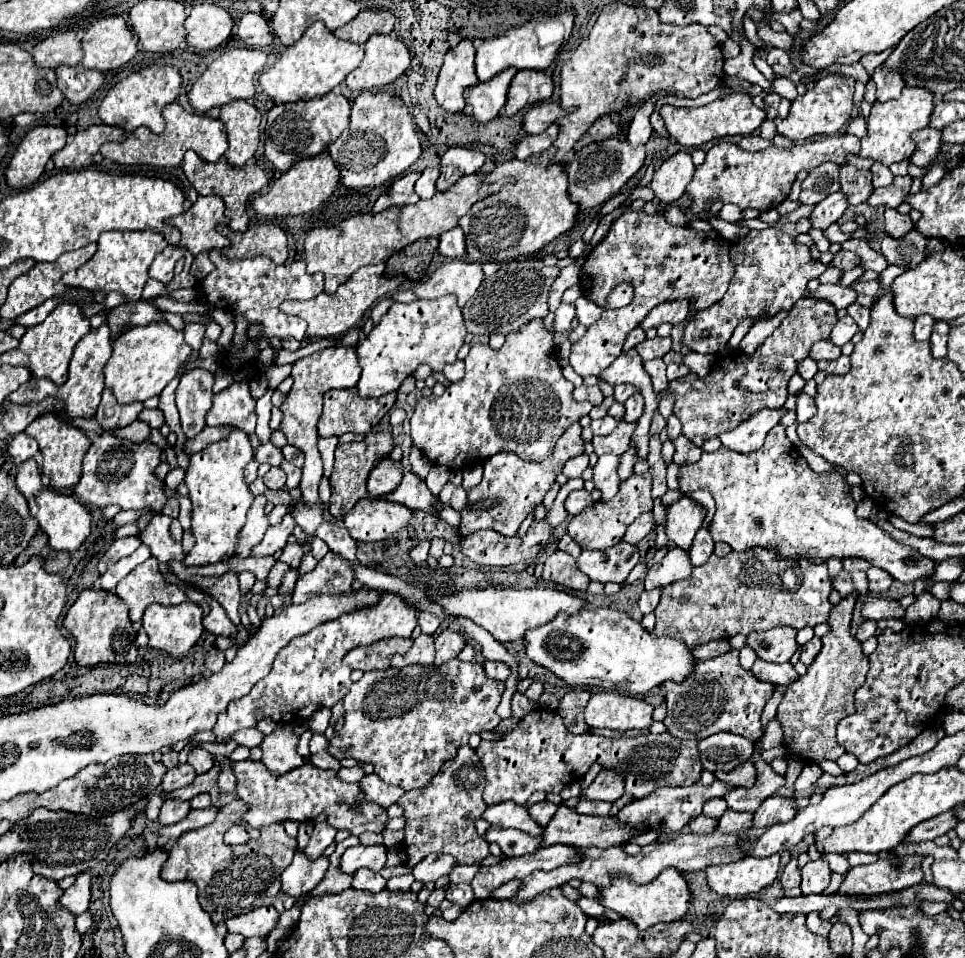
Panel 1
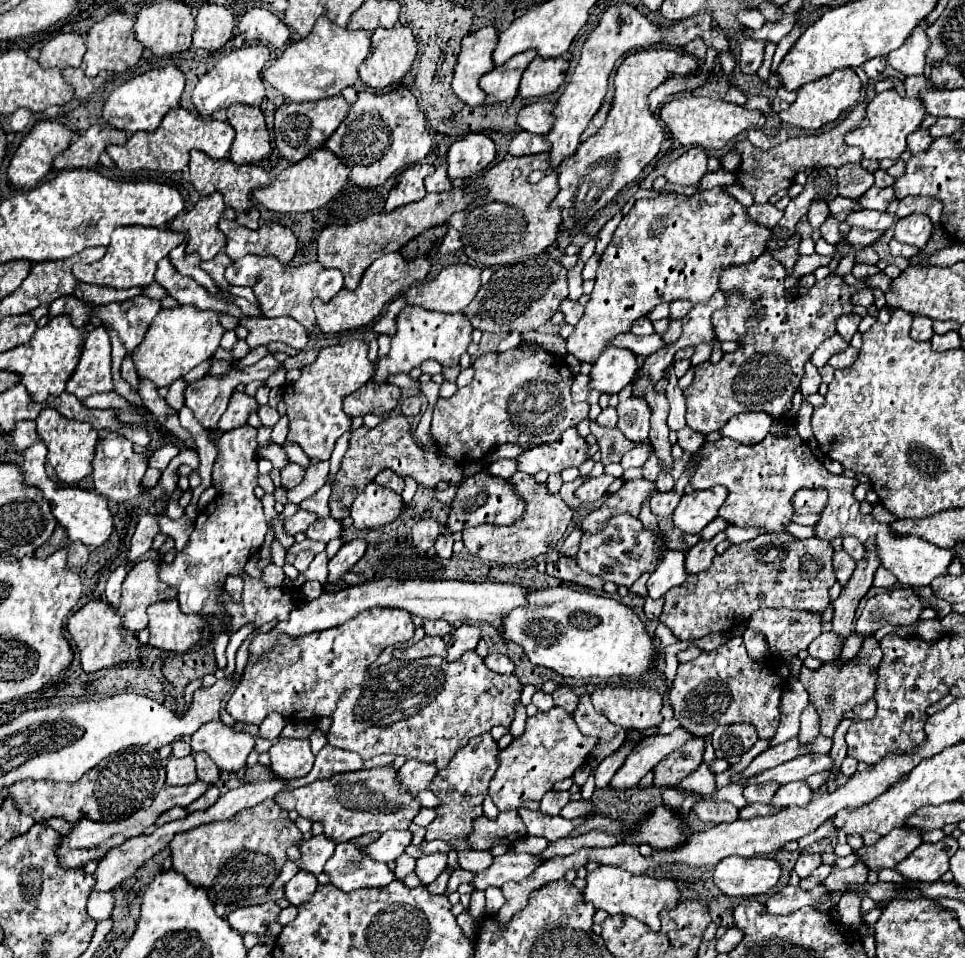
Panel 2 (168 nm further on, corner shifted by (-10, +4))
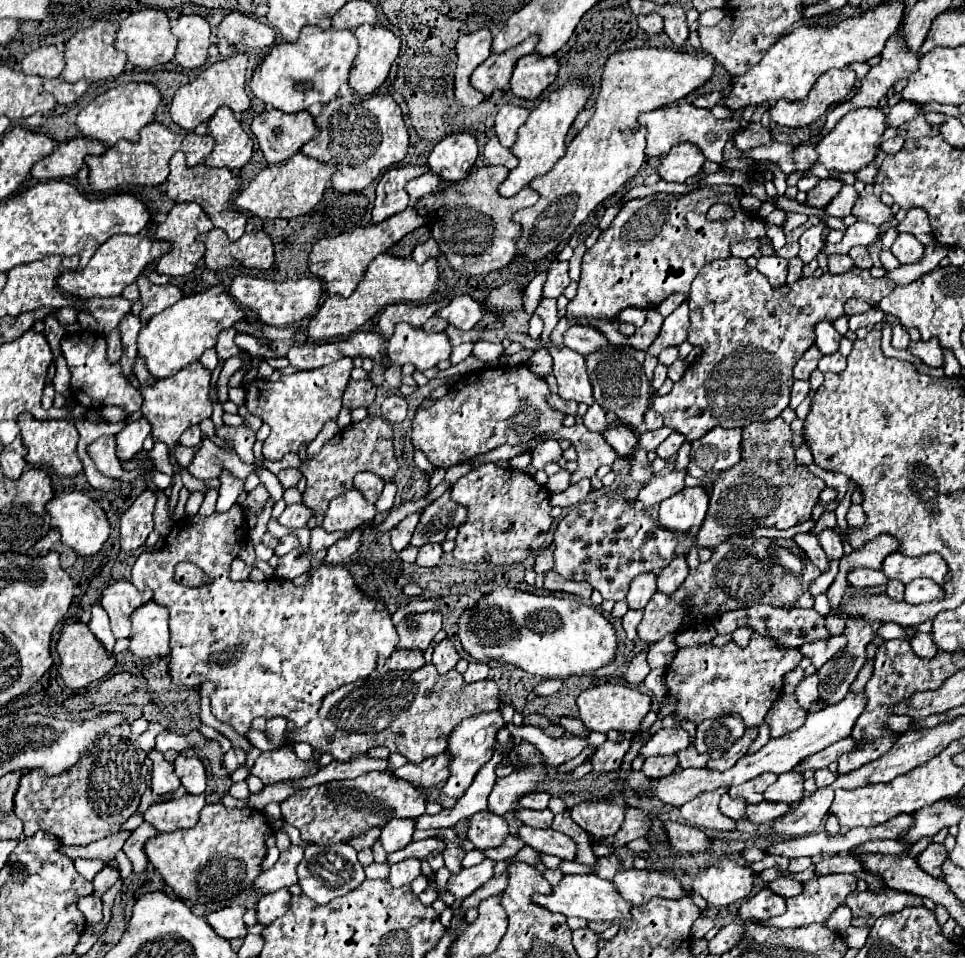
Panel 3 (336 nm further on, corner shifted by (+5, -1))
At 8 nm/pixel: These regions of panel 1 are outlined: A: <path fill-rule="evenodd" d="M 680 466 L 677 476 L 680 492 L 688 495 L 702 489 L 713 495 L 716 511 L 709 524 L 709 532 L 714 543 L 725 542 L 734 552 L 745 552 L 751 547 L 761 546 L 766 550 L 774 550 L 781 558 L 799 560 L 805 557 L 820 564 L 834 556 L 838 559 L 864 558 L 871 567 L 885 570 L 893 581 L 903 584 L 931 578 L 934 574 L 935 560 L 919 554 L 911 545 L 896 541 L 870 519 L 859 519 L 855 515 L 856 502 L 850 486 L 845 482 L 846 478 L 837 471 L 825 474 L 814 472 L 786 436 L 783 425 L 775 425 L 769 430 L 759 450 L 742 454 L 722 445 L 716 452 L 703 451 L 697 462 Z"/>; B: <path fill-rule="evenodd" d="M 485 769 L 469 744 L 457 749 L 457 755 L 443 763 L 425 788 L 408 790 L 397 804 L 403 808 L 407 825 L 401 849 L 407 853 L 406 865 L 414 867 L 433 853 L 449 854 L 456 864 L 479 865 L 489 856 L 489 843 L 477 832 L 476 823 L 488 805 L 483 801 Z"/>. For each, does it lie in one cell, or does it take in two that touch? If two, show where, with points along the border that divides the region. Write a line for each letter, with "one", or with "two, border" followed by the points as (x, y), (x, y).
A: one
B: one

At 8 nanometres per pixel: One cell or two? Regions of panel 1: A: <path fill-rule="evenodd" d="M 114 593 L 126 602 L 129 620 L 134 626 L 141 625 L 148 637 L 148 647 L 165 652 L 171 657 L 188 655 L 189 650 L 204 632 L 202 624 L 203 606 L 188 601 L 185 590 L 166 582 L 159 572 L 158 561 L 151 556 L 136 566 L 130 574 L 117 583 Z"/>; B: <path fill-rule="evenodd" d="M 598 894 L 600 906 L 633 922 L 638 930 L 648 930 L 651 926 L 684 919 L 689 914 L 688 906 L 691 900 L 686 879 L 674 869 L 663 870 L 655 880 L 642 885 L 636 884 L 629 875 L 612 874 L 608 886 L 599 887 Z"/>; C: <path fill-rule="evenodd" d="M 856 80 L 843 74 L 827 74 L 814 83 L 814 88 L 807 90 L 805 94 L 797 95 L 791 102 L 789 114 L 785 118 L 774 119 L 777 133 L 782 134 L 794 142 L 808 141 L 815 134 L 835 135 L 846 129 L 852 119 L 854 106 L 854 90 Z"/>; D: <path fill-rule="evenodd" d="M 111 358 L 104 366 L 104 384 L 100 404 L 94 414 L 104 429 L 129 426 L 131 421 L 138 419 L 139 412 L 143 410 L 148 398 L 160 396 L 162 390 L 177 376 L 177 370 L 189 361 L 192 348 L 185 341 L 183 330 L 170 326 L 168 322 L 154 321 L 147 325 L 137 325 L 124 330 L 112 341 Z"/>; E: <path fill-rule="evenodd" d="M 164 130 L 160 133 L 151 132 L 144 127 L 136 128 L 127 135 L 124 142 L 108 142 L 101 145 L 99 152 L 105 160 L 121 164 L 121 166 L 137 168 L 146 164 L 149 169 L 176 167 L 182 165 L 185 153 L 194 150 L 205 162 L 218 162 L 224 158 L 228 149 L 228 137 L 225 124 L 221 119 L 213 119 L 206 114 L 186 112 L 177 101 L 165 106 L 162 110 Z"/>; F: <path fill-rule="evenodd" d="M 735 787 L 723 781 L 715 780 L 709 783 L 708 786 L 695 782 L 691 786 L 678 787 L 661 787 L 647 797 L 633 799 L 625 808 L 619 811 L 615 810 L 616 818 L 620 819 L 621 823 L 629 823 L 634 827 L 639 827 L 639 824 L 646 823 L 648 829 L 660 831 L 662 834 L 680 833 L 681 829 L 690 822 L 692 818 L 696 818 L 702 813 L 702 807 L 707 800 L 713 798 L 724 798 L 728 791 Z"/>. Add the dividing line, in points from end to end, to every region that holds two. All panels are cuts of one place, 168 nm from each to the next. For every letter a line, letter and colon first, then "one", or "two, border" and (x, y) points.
A: two, border (188, 601), (169, 605), (151, 603), (144, 610), (140, 624)
B: one
C: one
D: two, border (106, 388), (121, 403), (129, 403), (131, 401), (141, 401), (143, 403)
E: one
F: one

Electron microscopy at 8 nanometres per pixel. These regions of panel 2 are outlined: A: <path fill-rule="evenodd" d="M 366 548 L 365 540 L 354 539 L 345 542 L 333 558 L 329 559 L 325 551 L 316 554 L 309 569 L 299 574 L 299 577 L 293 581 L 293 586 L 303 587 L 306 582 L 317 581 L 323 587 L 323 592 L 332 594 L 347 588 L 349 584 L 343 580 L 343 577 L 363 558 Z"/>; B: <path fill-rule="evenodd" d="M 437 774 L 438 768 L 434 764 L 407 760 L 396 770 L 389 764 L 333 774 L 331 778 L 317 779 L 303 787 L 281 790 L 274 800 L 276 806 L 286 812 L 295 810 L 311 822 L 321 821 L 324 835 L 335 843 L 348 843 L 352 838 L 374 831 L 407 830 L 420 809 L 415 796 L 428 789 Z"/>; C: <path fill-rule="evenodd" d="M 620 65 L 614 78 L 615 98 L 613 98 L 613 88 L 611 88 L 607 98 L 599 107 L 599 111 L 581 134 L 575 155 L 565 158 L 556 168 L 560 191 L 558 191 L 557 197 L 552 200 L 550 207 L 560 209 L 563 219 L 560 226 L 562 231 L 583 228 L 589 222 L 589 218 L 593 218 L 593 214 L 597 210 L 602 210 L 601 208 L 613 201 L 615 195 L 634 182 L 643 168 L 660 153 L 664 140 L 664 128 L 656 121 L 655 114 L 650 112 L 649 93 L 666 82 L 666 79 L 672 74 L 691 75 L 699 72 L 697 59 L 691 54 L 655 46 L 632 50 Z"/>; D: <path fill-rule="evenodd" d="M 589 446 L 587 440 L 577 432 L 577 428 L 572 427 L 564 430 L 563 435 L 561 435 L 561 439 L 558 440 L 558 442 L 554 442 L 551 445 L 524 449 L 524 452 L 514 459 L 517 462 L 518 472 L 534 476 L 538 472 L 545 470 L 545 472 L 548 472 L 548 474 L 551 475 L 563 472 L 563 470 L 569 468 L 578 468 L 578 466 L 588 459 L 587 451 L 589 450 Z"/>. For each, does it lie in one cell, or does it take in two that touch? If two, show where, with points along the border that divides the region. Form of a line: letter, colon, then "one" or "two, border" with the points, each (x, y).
A: two, border (330, 559), (327, 563), (328, 573), (326, 581), (336, 584), (341, 583), (343, 580)
B: two, border (397, 769), (396, 781), (414, 797)
C: two, border (614, 98), (601, 127), (580, 143)
D: one

